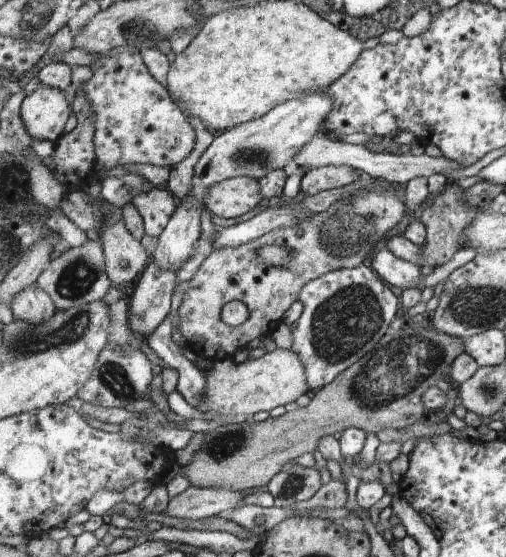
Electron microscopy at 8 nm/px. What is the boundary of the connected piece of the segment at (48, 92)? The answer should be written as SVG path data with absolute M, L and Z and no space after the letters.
M42 86L24 98L21 105L21 116L28 133L33 138L40 139L40 141L57 142L63 136L66 121L73 113L73 103L70 105L66 96L67 94L62 89Z

